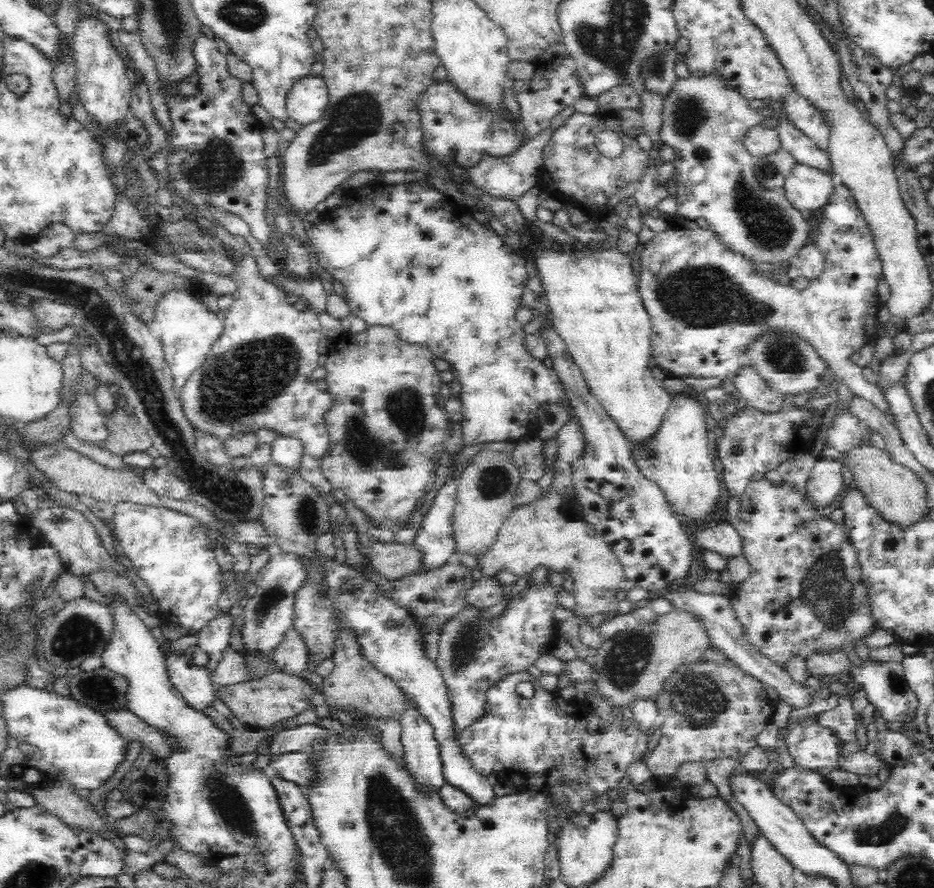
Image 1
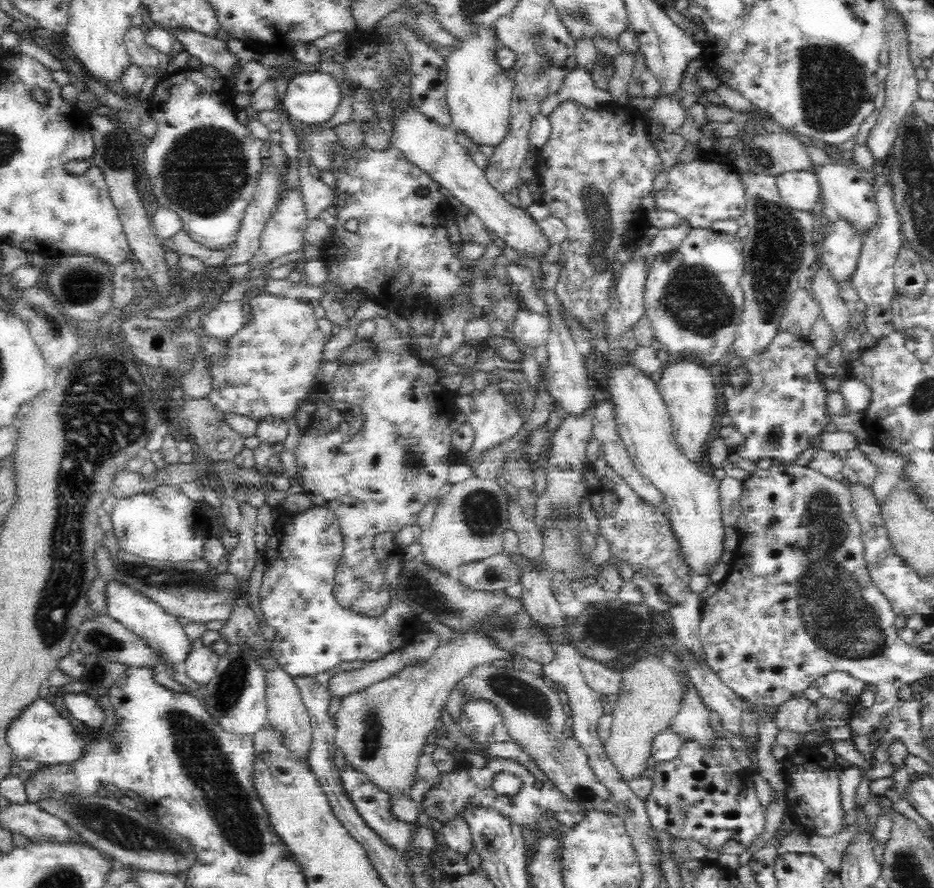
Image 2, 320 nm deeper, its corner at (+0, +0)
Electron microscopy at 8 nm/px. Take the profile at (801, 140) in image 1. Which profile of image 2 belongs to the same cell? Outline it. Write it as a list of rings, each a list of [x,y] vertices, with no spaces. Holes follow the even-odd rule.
[[[834,162],[812,164],[810,170],[819,180],[821,198],[828,212],[842,215],[861,230],[865,230],[866,236],[876,218],[877,204],[875,203],[875,192],[862,173],[850,164],[834,164]]]

